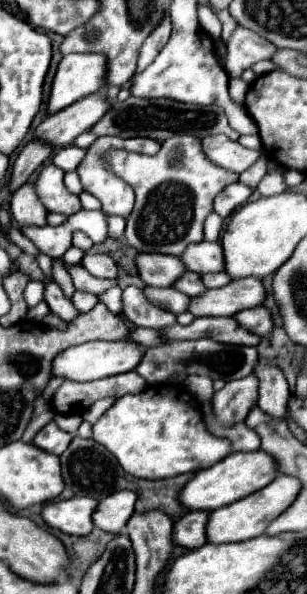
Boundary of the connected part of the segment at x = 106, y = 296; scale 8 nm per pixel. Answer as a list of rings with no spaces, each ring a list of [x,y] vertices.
[[[111,286],[109,290],[105,290],[103,294],[97,296],[99,302],[103,302],[113,314],[121,314],[121,288],[119,286]]]

